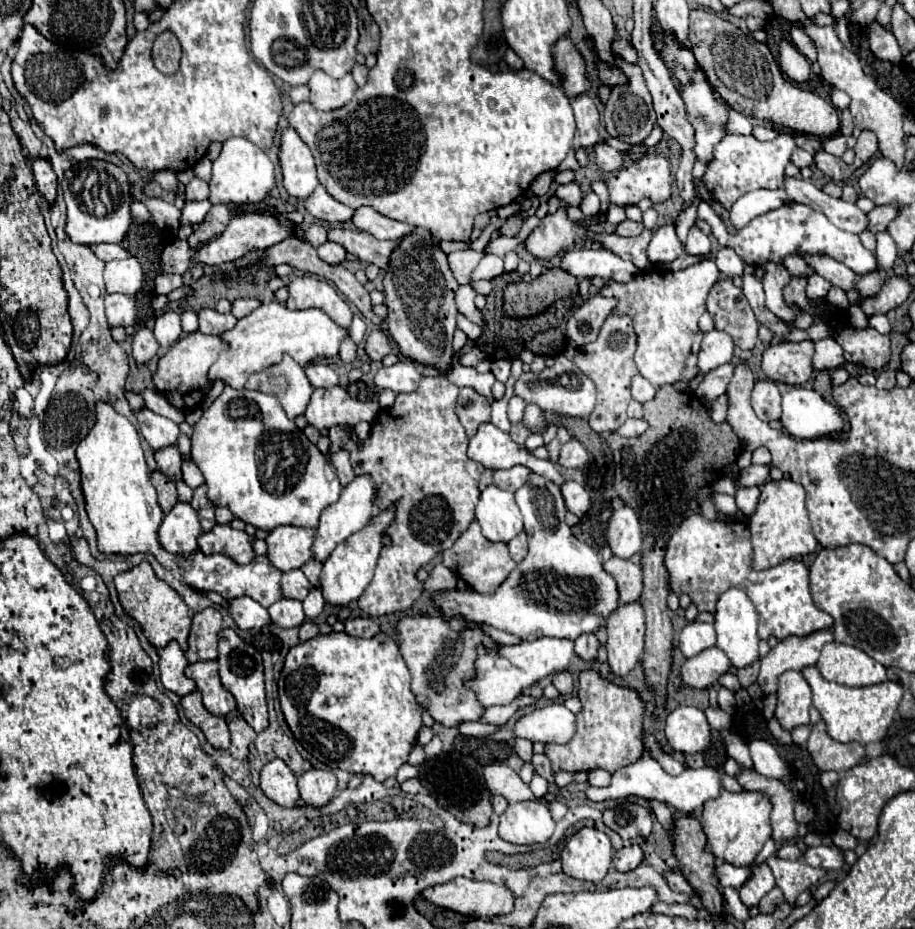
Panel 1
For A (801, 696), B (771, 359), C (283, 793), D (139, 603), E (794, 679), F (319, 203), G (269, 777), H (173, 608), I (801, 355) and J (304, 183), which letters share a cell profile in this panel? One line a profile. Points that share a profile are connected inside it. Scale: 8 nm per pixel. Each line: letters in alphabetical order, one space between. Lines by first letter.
A E
B I
C G
D H
F
J

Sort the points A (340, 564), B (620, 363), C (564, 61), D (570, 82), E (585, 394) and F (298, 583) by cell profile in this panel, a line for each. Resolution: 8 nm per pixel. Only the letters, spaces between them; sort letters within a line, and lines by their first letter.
A
B
C D
E
F

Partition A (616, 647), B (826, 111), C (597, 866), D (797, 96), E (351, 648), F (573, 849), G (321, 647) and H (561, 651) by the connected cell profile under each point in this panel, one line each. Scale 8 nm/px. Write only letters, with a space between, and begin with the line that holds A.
A
B D
C F
E G
H

